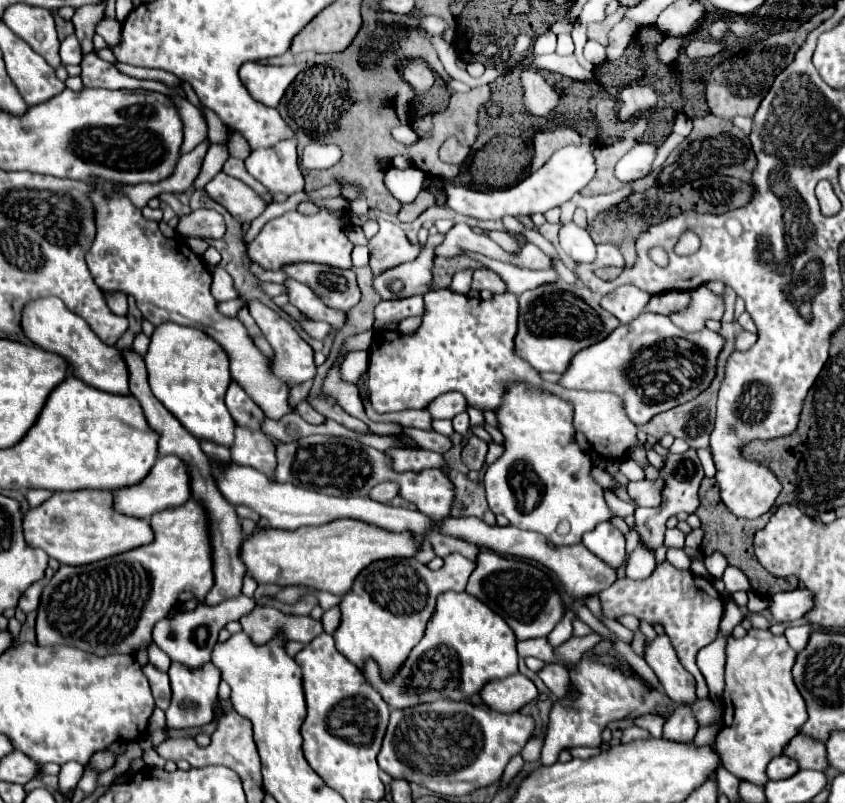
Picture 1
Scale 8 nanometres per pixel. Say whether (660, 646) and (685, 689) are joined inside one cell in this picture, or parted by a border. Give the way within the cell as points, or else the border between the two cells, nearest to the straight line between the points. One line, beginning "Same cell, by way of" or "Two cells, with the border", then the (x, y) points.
Same cell, by way of (678, 689)

